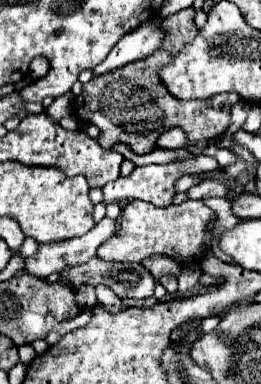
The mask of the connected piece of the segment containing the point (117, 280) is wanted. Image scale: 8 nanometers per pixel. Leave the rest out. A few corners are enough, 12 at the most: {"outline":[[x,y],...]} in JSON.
{"outline":[[92,258],[66,266],[60,284],[108,286],[118,298],[150,298],[142,264]]}

